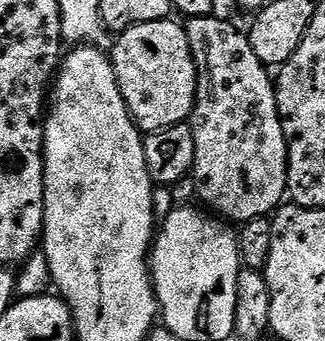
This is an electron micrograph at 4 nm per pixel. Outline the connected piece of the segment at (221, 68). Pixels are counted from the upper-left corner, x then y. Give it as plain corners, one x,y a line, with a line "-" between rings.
195,16
184,25
197,71
193,113
187,121
191,134
195,134
195,162
191,175
197,191
196,199
202,200
200,203
206,209
214,208
209,210
226,221
244,222
260,216
268,217
282,207
287,196
289,155
270,69
255,58
248,35
242,29
240,32
231,21
220,20
219,16

